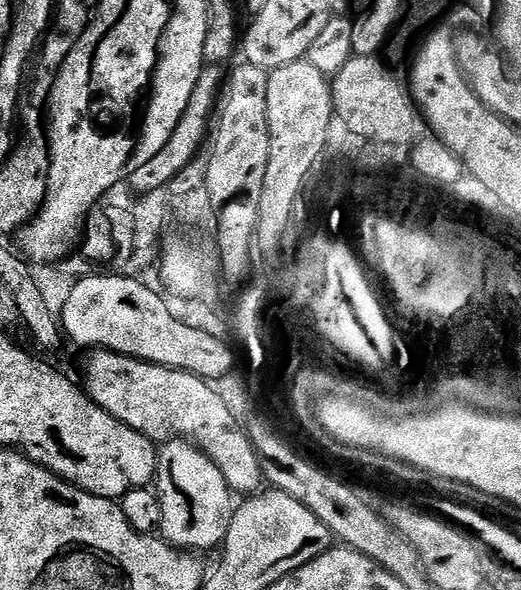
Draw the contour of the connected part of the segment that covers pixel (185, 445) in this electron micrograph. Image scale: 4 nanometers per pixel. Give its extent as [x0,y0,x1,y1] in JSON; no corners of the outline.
[154,438,234,554]

